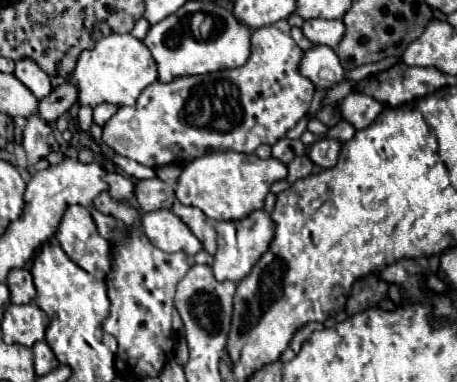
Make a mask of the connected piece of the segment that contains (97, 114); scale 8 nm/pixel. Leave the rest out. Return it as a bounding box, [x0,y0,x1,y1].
[94,106,118,126]

